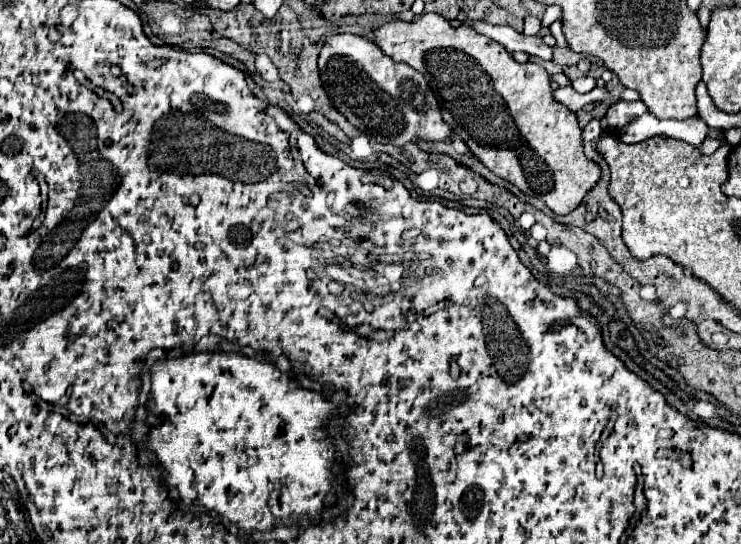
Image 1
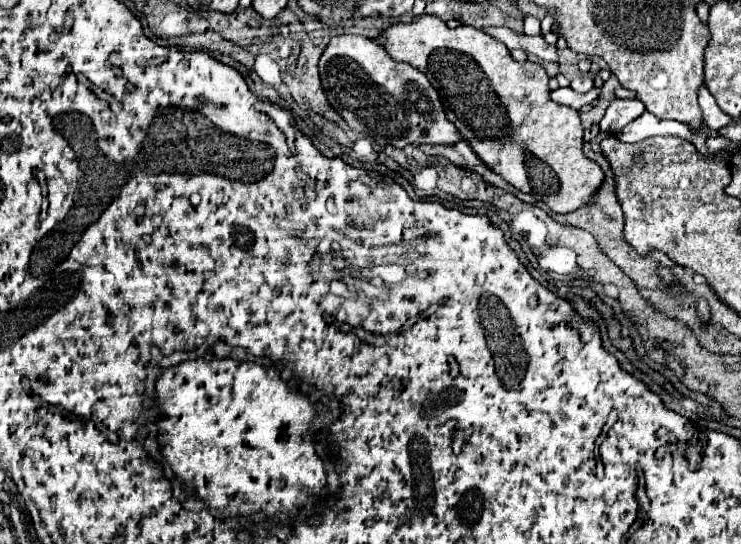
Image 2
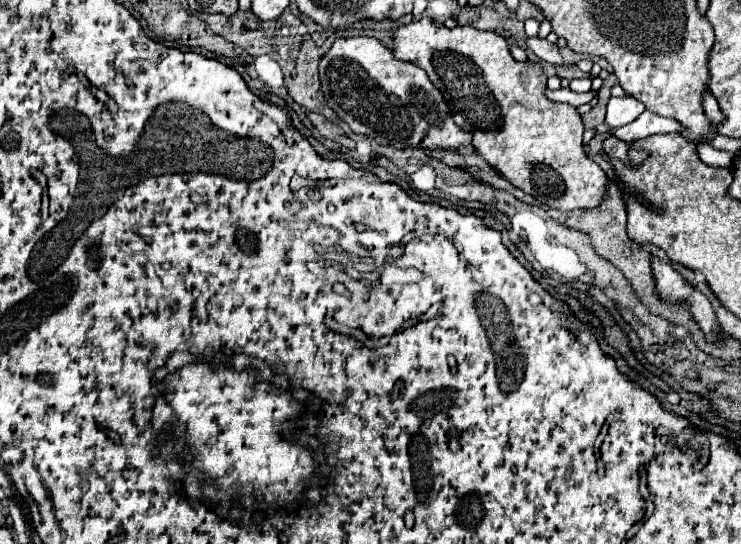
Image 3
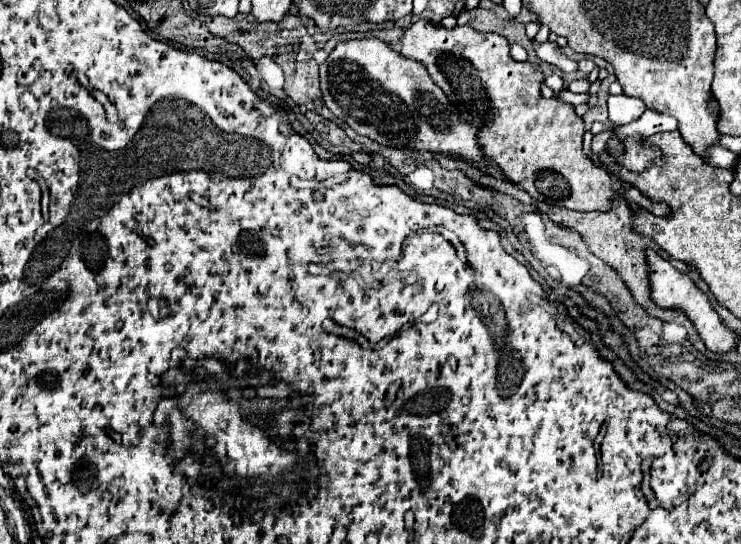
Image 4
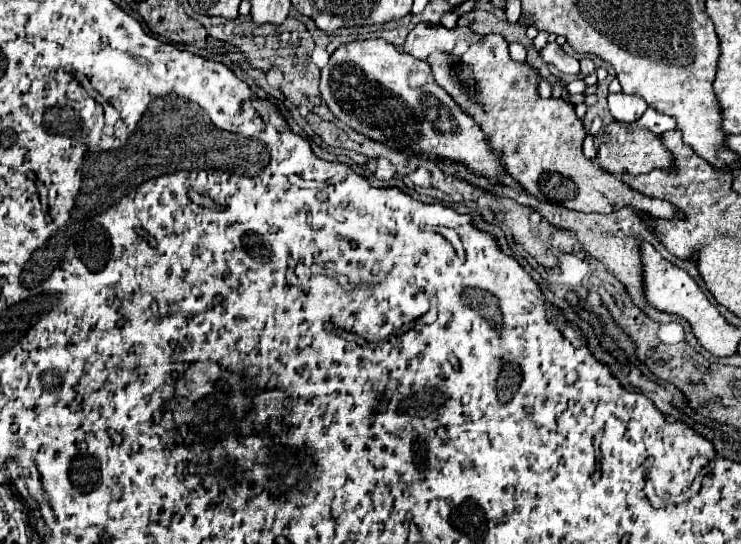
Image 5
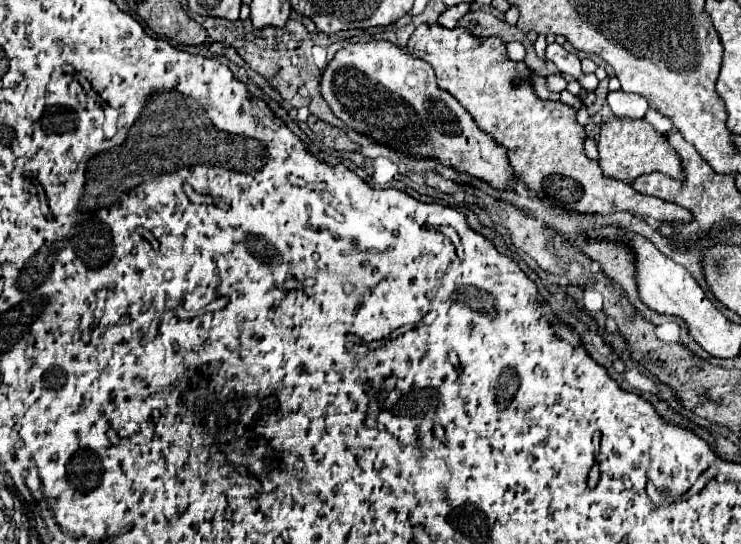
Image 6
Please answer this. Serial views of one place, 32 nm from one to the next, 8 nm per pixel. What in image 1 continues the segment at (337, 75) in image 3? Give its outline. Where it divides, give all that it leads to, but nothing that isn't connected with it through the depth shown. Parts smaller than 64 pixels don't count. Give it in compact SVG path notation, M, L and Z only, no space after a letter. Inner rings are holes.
M356 34L330 36L320 52L318 68L334 108L358 132L374 138L378 144L404 146L418 140L442 142L454 136L452 126L440 114L438 100L426 78L412 66L394 62L372 40Z

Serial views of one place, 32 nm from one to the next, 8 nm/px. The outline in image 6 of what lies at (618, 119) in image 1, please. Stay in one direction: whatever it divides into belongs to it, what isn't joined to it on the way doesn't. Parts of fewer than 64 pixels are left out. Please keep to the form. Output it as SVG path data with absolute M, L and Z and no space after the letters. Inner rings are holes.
M608 92L608 104L616 116L628 116L628 118L642 118L648 110L648 102L640 94L628 94L628 92Z

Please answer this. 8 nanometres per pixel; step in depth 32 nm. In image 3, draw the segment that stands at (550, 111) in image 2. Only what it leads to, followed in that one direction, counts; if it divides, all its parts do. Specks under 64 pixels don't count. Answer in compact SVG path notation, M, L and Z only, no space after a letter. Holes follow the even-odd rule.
M420 18L408 26L400 26L392 40L392 50L400 60L420 64L428 72L430 80L444 92L444 98L448 98L456 122L472 132L478 154L516 188L524 190L540 204L558 210L588 210L602 204L608 176L584 152L582 118L574 106L552 102L544 96L546 74L538 62L516 62L510 56L508 42L496 32L480 32L468 26L450 30L432 18Z

